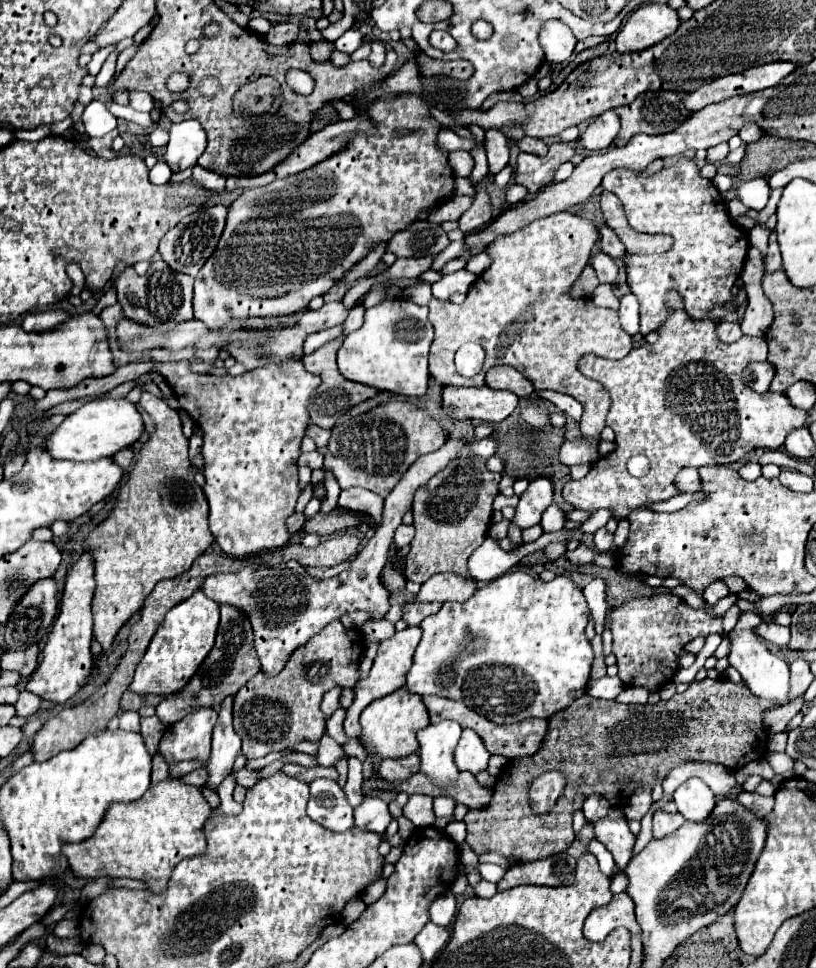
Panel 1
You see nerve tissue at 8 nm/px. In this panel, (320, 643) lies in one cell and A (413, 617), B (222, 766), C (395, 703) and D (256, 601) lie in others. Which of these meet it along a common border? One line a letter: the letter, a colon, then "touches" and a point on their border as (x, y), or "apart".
A: apart
B: touches (232, 725)
C: apart
D: touches (297, 647)

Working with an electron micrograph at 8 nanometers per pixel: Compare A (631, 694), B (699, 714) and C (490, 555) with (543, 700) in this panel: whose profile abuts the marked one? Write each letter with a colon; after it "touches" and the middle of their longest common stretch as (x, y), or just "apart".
A: apart
B: touches (567, 706)
C: touches (496, 578)

